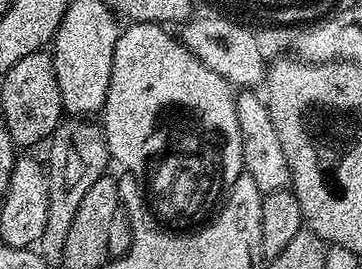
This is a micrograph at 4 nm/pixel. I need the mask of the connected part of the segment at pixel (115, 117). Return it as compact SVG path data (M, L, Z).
M134 22L123 27L120 39L116 42L109 88L102 111L102 129L111 161L115 165L117 162L124 172L131 166L136 166L136 162L140 162L140 146L144 146L144 138L148 138L148 126L152 126L152 114L156 114L164 102L188 102L188 106L196 106L196 110L200 110L205 127L220 130L220 135L224 138L224 162L228 162L224 178L238 180L238 176L244 173L244 161L234 87L222 76L218 76L218 72L210 72L210 68L206 68L206 64L196 58L179 37L172 35L171 38L164 30L167 29L163 25L154 22Z

